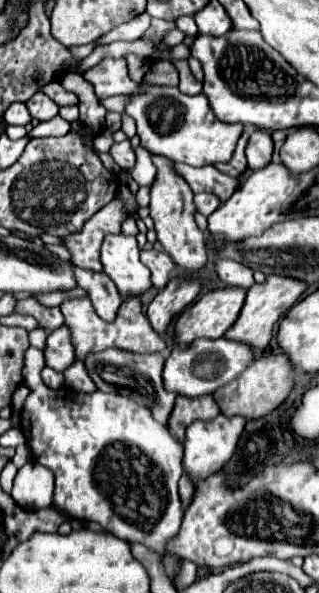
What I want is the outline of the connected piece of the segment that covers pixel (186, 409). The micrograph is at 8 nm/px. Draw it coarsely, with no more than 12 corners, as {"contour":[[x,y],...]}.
{"contour":[[213,395],[177,397],[167,429],[183,443],[187,425],[219,415]]}

